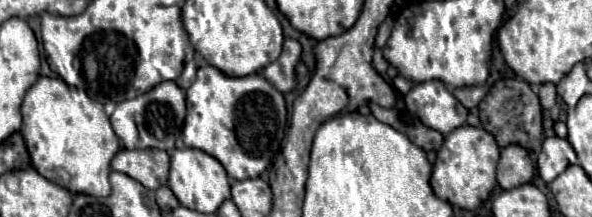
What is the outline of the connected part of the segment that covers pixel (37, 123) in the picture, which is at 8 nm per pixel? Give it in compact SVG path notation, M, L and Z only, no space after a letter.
M40 77L26 93L21 105L24 138L32 167L52 183L92 197L108 197L112 193L108 175L110 161L120 149L120 141L110 125L104 107L92 101L84 91L66 85L62 79Z

